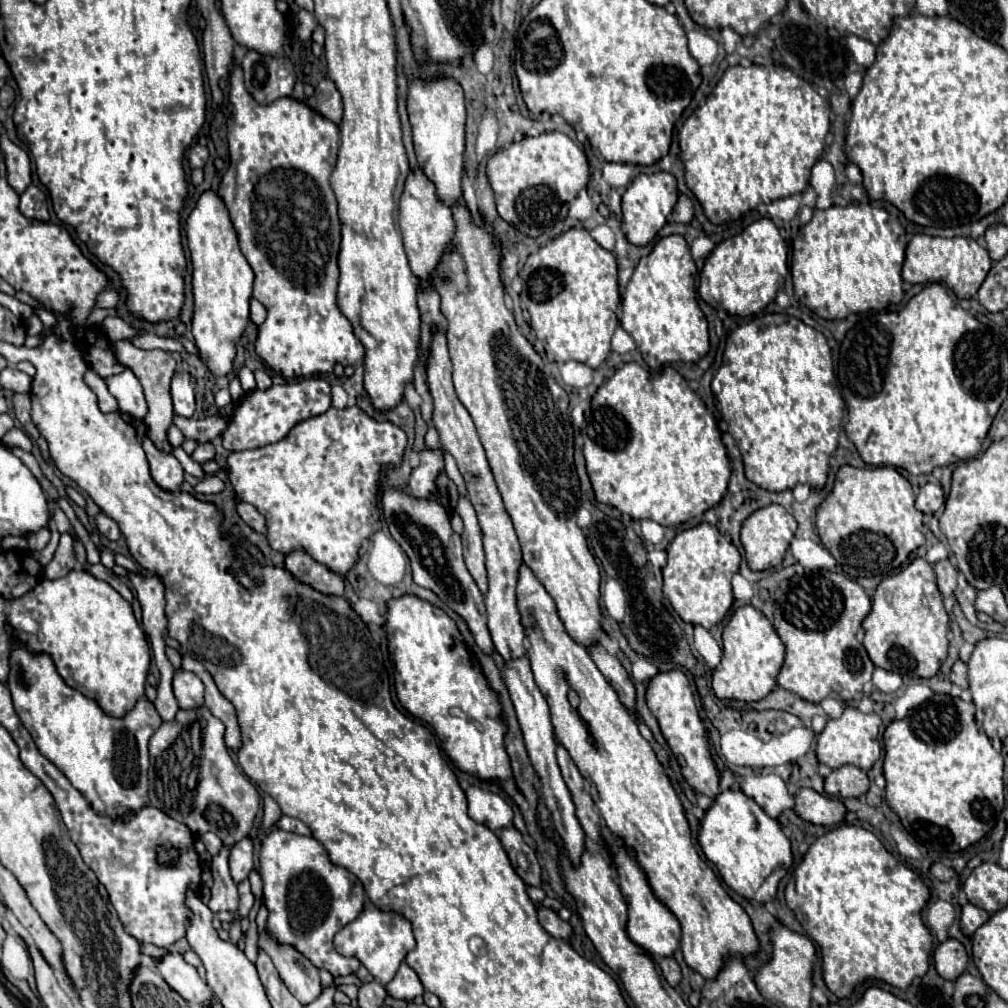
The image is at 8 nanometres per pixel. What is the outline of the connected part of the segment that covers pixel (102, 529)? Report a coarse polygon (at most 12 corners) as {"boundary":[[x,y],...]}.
{"boundary":[[97,513],[99,533],[111,541],[121,535],[117,523],[105,513]]}

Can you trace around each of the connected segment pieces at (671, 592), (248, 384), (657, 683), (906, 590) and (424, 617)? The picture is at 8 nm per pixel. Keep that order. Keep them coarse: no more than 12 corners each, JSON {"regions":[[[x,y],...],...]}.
{"regions":[[[717,527],[675,535],[663,595],[711,629],[733,605],[739,551]],[[247,365],[239,367],[243,391],[255,389],[255,377]],[[659,673],[647,705],[685,781],[715,799],[711,759],[687,677]],[[917,557],[883,579],[863,621],[875,667],[909,679],[945,663],[949,615]],[[389,601],[397,699],[461,771],[515,781],[499,695],[455,621]]]}

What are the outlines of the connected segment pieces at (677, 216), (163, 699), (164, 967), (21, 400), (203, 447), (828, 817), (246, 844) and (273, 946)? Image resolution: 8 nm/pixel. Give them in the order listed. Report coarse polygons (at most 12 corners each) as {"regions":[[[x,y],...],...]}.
{"regions":[[[685,195],[679,197],[671,221],[691,223],[694,207]],[[161,669],[155,707],[165,721],[173,721],[179,705],[173,697],[173,671]],[[181,953],[155,959],[161,977],[191,1005],[209,1007],[211,989]],[[29,393],[13,395],[13,409],[31,439],[39,439],[39,431],[31,423]],[[197,443],[191,457],[193,461],[213,459],[215,449],[211,443]],[[799,789],[795,813],[815,825],[837,825],[841,801]],[[249,837],[233,845],[229,869],[235,883],[253,869]],[[269,931],[269,953],[283,983],[307,1005],[319,997],[319,969],[293,945],[277,945]]]}

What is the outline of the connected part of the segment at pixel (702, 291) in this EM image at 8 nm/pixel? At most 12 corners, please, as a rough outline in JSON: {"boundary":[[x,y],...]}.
{"boundary":[[771,219],[711,251],[699,295],[729,315],[759,315],[787,273]]}

